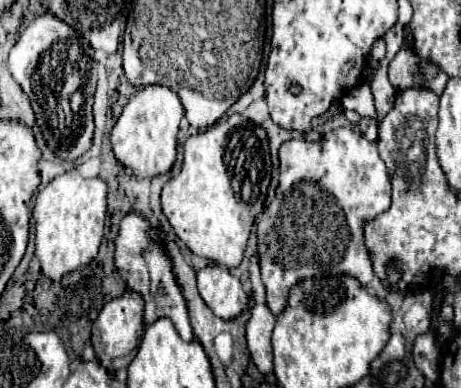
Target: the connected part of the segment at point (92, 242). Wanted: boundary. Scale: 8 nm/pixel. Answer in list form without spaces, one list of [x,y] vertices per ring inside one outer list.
[[[67,171],[63,175],[57,175],[45,189],[37,193],[35,207],[33,207],[35,257],[39,259],[41,271],[47,279],[51,279],[53,283],[59,283],[63,275],[83,269],[95,259],[99,251],[99,243],[103,239],[105,213],[107,213],[107,185],[101,179],[85,179],[77,171]]]

